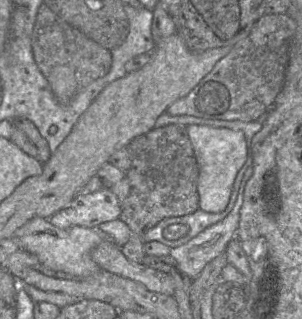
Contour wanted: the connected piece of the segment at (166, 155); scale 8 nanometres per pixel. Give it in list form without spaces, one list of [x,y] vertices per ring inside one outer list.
[[[169,124],[135,137],[127,146],[131,165],[126,172],[130,193],[122,203],[121,220],[131,230],[129,241],[121,247],[125,257],[142,263],[146,256],[143,236],[161,220],[194,213],[199,207],[199,167],[185,126]]]

